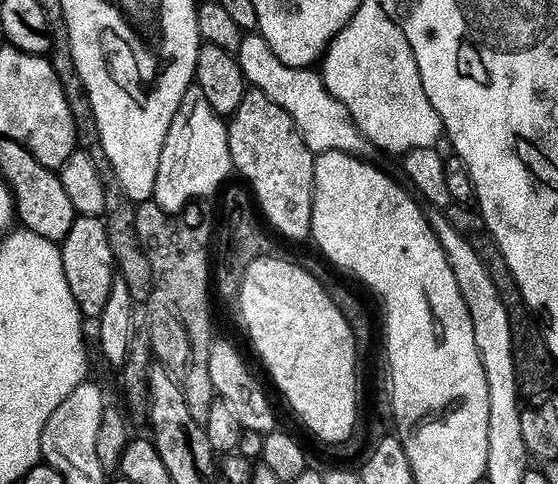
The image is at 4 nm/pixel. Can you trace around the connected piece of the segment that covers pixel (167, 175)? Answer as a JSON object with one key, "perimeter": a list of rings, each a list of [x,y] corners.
{"perimeter":[[[188,88],[174,114],[174,122],[170,122],[166,142],[158,158],[152,199],[164,212],[179,214],[191,200],[218,191],[220,183],[233,172],[225,117],[219,116],[214,106],[206,102],[206,94],[202,94],[200,88]]]}

